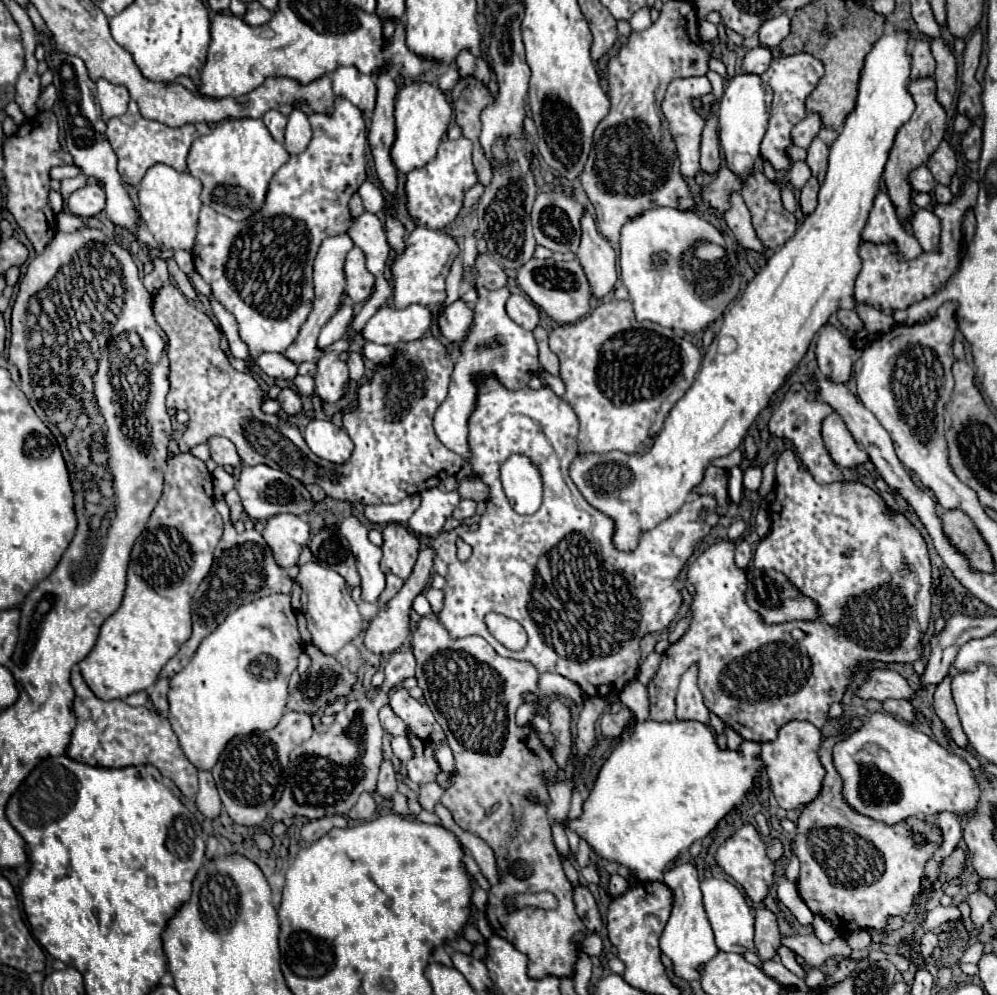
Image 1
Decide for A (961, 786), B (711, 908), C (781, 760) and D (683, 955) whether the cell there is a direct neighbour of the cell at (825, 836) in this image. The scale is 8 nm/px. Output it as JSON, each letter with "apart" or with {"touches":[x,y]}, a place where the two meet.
{"A":{"touches":[850,806]},"B":"apart","C":{"touches":[822,779]},"D":"apart"}

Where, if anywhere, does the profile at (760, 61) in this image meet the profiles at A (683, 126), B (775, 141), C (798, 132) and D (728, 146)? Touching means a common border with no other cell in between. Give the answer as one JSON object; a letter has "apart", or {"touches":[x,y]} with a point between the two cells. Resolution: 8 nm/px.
{"A":"apart","B":{"touches":[768,65]},"C":"apart","D":{"touches":[749,73]}}

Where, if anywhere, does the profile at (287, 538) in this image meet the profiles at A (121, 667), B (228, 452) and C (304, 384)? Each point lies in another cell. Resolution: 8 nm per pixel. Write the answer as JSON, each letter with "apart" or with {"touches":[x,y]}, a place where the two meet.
{"A":"apart","B":"apart","C":"apart"}

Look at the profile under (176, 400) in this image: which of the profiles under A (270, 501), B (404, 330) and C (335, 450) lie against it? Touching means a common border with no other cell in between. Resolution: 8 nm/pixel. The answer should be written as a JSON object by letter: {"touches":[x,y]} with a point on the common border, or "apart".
{"A":{"touches":[279,469]},"B":{"touches":[415,340]},"C":{"touches":[336,462]}}

